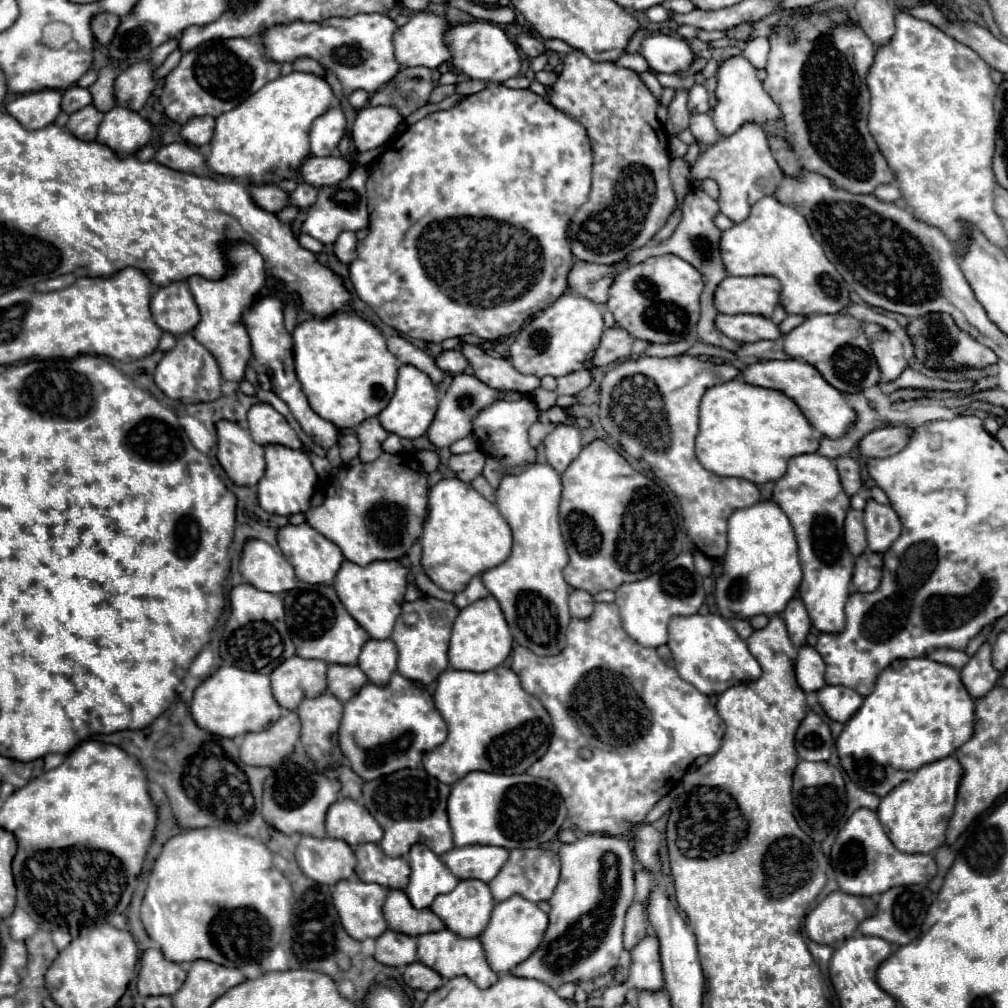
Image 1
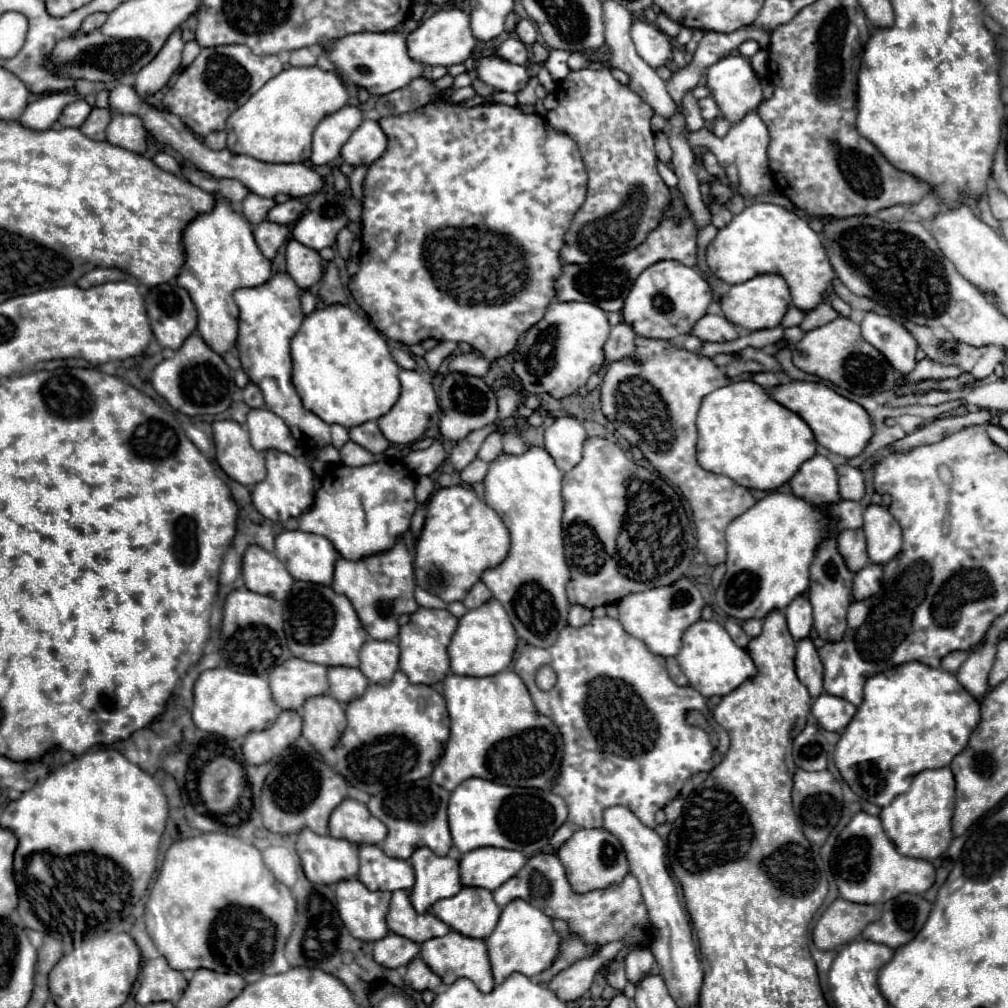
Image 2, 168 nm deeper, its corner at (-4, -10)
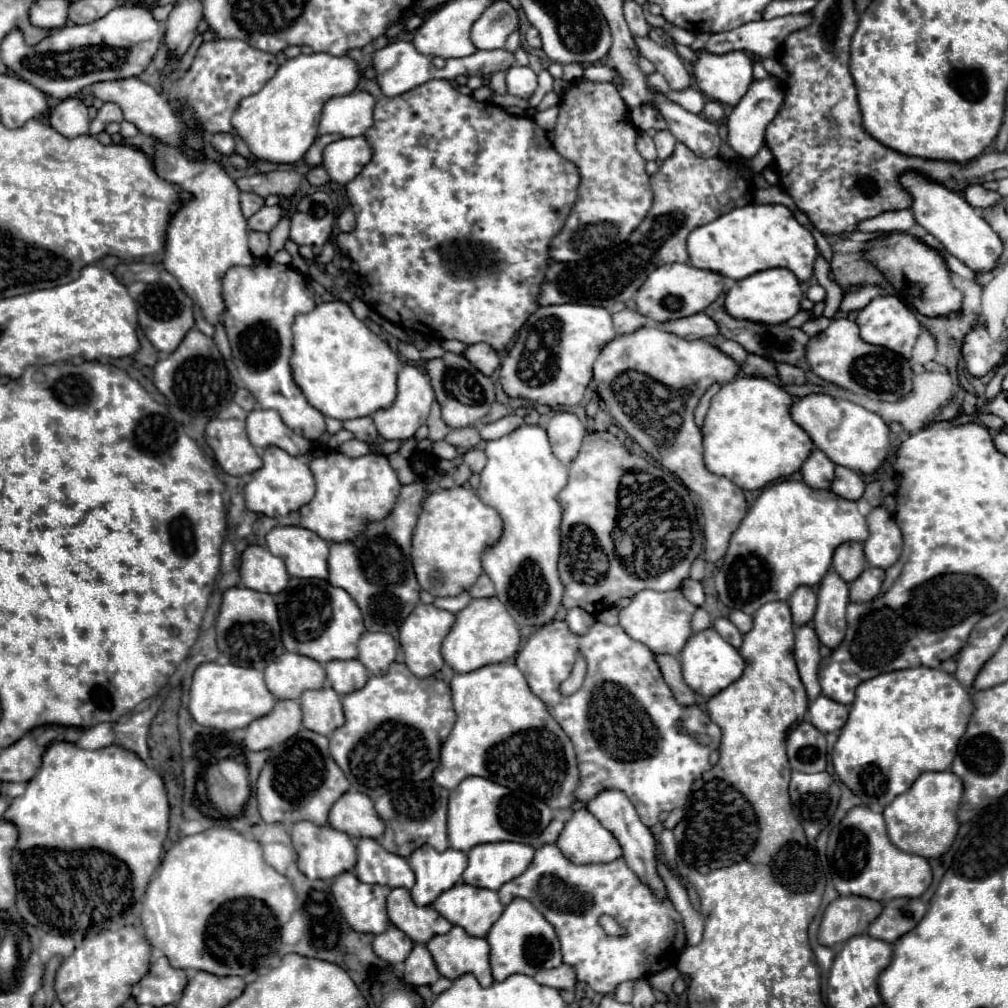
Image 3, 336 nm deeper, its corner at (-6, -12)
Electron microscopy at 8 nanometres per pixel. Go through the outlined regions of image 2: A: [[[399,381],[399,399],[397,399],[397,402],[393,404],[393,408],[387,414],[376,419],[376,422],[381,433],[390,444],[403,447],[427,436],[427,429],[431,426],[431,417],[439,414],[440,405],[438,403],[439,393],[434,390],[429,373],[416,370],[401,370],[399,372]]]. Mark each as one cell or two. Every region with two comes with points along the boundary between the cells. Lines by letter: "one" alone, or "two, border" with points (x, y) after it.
A: one

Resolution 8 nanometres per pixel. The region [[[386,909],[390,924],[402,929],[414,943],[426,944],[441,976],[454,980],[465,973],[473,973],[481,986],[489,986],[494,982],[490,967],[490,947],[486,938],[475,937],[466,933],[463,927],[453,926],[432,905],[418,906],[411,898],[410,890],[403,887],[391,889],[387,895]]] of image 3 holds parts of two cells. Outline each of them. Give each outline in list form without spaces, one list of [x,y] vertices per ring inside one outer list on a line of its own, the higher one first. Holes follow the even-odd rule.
[[[403,887],[391,889],[386,909],[390,924],[402,929],[416,944],[427,944],[435,935],[448,933],[454,927],[432,905],[418,906],[410,890]]]
[[[455,925],[448,933],[435,935],[426,944],[440,975],[449,980],[473,973],[481,986],[491,985],[490,947],[486,938],[466,933]]]

